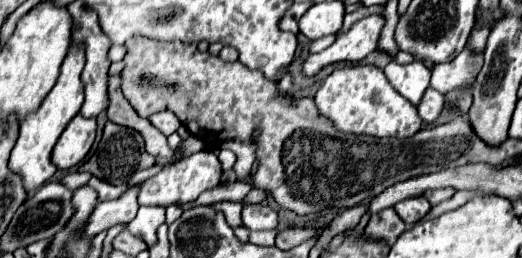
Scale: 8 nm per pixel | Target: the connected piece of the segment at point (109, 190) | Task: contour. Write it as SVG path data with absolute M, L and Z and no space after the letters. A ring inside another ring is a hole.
M90 178L88 182L90 188L94 188L98 192L98 202L104 202L104 200L116 200L120 198L130 186L128 184L120 184L120 186L114 186L114 184L108 184L108 182L102 182L98 178Z

